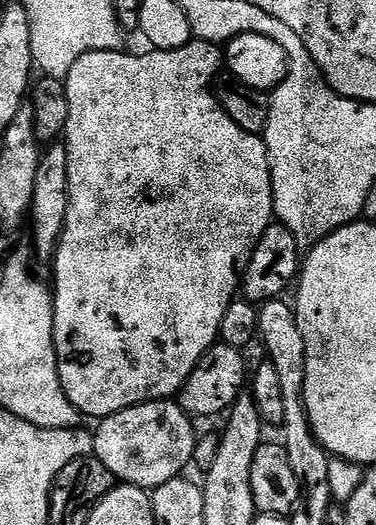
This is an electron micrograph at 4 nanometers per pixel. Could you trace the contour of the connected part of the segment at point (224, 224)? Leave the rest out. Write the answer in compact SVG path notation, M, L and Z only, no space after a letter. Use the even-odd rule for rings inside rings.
M193 39L190 42L183 49L158 49L141 53L138 57L126 51L111 50L85 54L75 61L64 80L69 104L69 123L63 134L67 151L69 202L63 233L51 262L53 349L57 353L57 370L65 397L86 418L110 417L148 400L163 401L180 394L186 379L201 362L202 355L218 344L223 315L242 288L245 269L263 231L267 231L267 227L275 221L271 167L265 142L258 134L243 131L243 127L231 123L229 116L221 110L213 90L215 78L223 69L222 50L211 41Z

